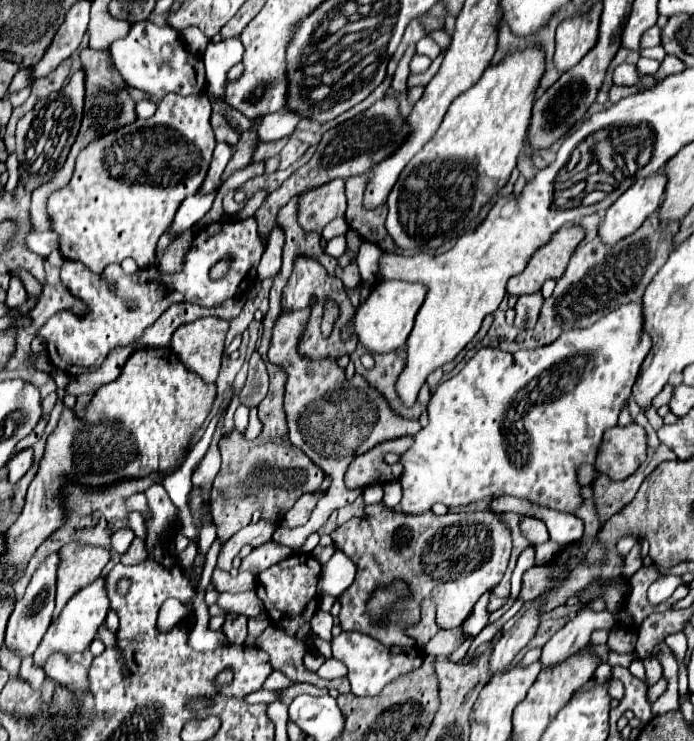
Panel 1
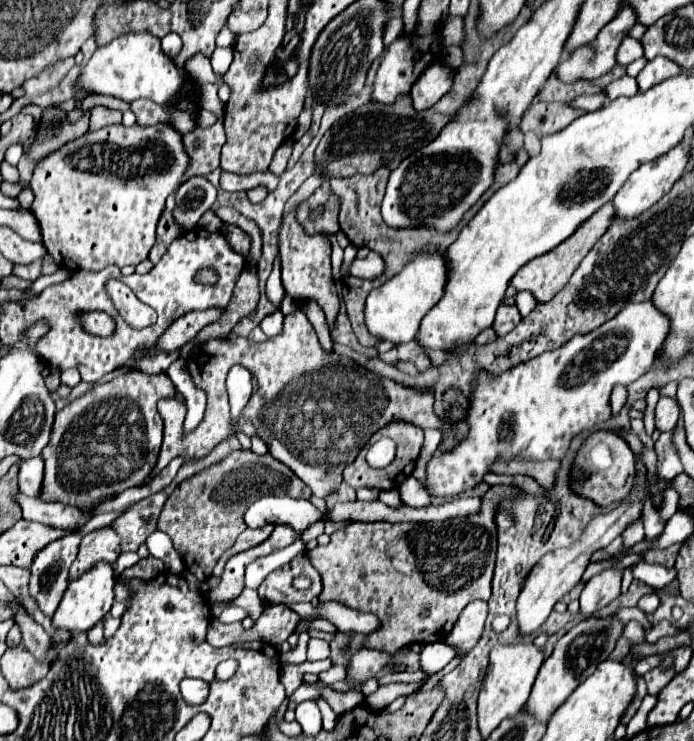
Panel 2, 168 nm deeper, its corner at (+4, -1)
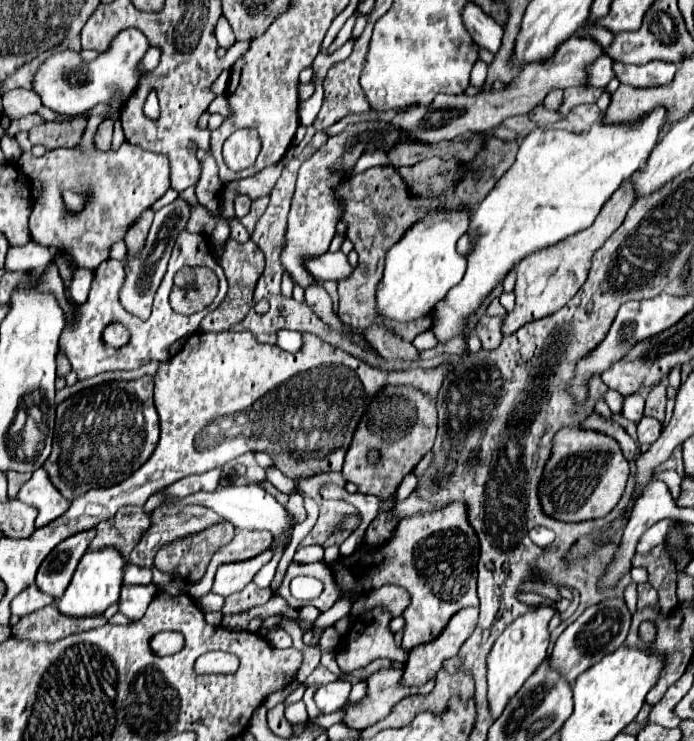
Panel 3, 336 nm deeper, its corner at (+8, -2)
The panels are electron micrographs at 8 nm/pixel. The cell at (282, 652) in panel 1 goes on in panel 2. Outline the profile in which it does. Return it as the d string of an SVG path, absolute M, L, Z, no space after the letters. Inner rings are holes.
M318 681L316 685L322 687L324 699L328 701L328 705L332 707L332 711L334 711L338 717L340 717L342 713L346 713L346 711L350 711L350 709L354 709L354 707L358 707L358 705L364 703L364 697L358 695L358 693L336 693L336 691L332 691L330 687L326 687L326 685L320 683L320 681Z

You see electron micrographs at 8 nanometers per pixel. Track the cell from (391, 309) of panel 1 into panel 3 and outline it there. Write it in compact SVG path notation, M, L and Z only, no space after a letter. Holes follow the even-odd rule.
M458 210L448 214L436 214L414 224L402 236L398 246L392 246L388 250L384 278L378 282L376 288L376 308L382 318L390 318L396 322L412 322L428 316L436 302L442 300L446 292L462 280L466 272L466 260L464 256L458 256L456 242L468 230L468 222L468 212Z

